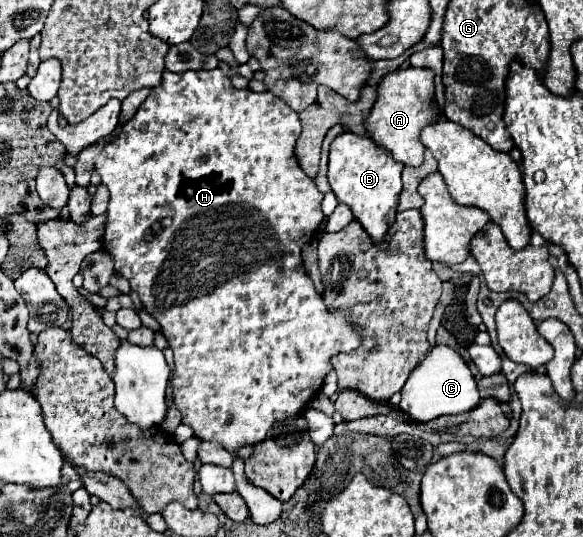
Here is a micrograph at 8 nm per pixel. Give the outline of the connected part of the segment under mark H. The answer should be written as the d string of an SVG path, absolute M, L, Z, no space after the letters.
M165 70L163 82L153 88L147 100L139 106L135 116L123 126L117 140L109 142L95 160L95 168L101 174L101 184L111 192L109 200L109 220L105 228L103 246L115 262L115 272L125 276L131 288L139 294L145 310L161 324L173 354L175 354L175 372L173 372L173 402L175 408L183 414L183 424L195 430L195 436L207 442L219 442L227 452L235 454L241 446L253 446L261 442L267 430L275 420L285 420L303 412L309 400L319 392L323 378L333 370L331 356L355 350L361 344L361 332L351 320L351 314L337 312L333 314L331 306L315 292L311 278L305 274L301 262L301 246L307 244L315 230L321 226L325 214L321 212L323 194L317 190L315 182L301 170L295 158L295 142L301 134L299 114L293 112L279 96L271 92L253 92L237 90L229 78L219 70L189 70L175 74Z

